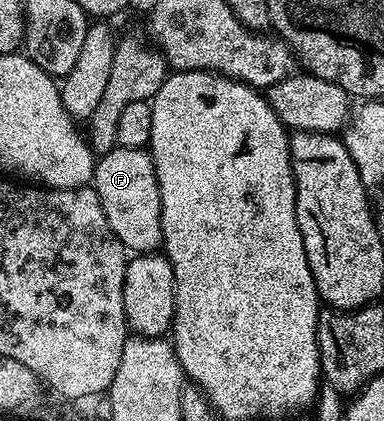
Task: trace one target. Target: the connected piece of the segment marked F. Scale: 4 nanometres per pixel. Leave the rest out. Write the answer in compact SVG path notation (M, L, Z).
M115 146L105 155L99 156L96 159L94 186L102 209L106 213L106 221L125 249L132 253L152 253L163 244L164 234L160 220L160 186L156 180L156 166L152 164L152 156L147 150Z

